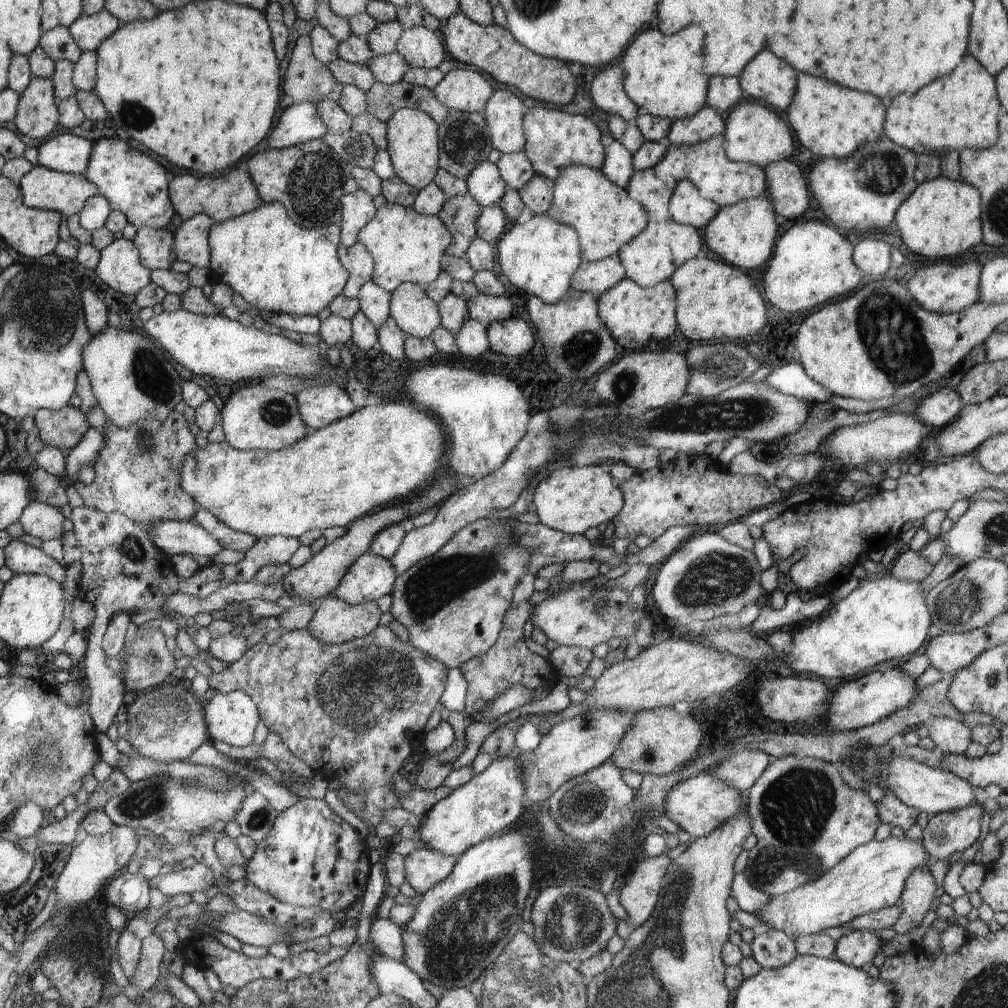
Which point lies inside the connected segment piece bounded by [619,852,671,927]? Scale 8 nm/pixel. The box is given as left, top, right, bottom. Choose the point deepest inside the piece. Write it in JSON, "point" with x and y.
{"point":[639,897]}

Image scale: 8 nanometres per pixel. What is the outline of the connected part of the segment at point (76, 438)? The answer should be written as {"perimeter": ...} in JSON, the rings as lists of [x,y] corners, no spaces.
{"perimeter":[[[72,405],[54,410],[38,409],[32,416],[42,442],[58,447],[64,454],[72,450],[90,428],[85,414]]]}

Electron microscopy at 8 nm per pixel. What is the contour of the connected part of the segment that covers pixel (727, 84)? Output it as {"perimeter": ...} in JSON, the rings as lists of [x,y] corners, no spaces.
{"perimeter":[[[711,76],[706,93],[706,105],[721,113],[728,108],[734,108],[742,100],[742,92],[738,77]]]}

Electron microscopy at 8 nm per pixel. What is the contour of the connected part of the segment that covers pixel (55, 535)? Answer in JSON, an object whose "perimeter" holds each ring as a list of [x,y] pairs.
{"perimeter":[[[30,501],[20,516],[20,524],[26,534],[36,536],[43,541],[61,539],[64,536],[62,511],[48,503]]]}

